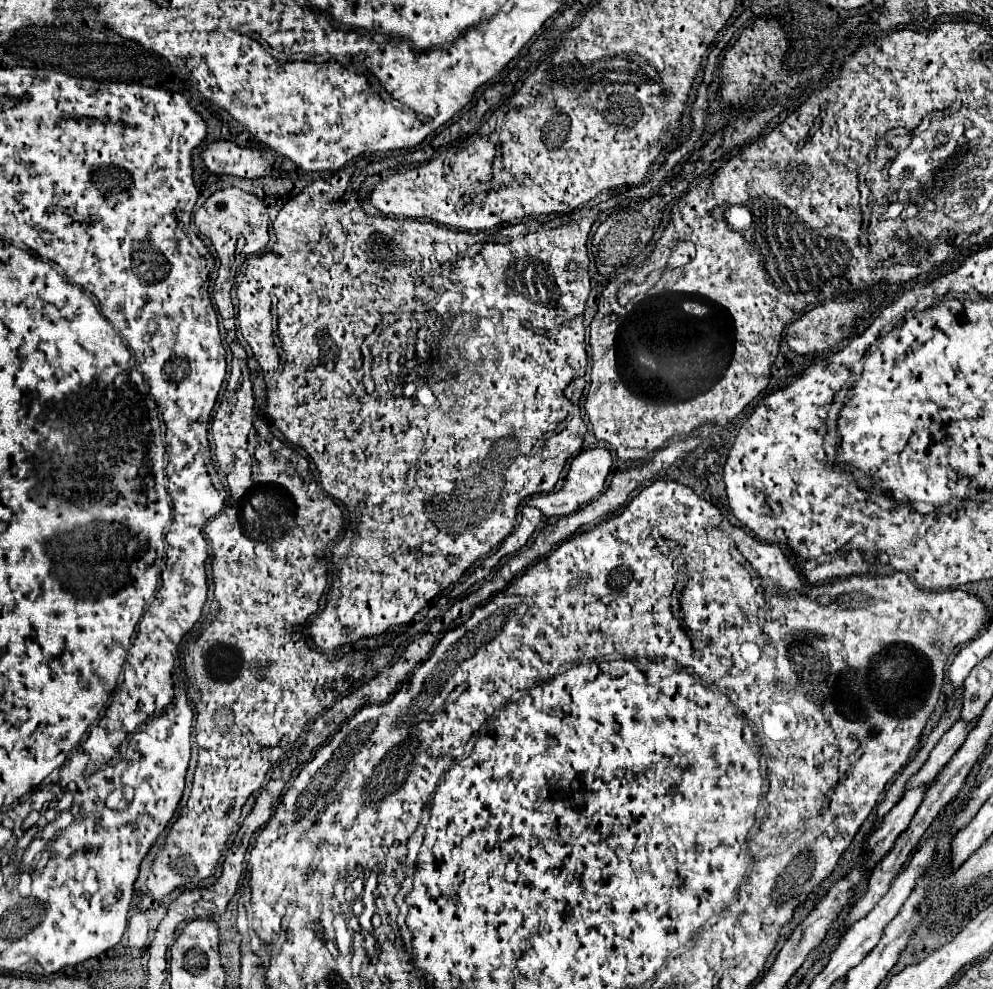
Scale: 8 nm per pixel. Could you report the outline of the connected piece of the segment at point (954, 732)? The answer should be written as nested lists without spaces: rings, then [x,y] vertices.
[[[957,720],[957,722],[941,736],[941,740],[935,744],[935,748],[933,748],[931,754],[929,754],[929,758],[927,758],[925,764],[921,766],[921,770],[915,772],[915,774],[909,778],[907,790],[917,788],[917,786],[923,786],[923,784],[929,784],[929,782],[937,776],[937,772],[949,762],[949,758],[957,752],[957,748],[959,748],[961,742],[965,740],[965,734],[969,734],[969,730],[973,730],[975,724],[977,724],[977,722],[965,726],[965,722]]]

